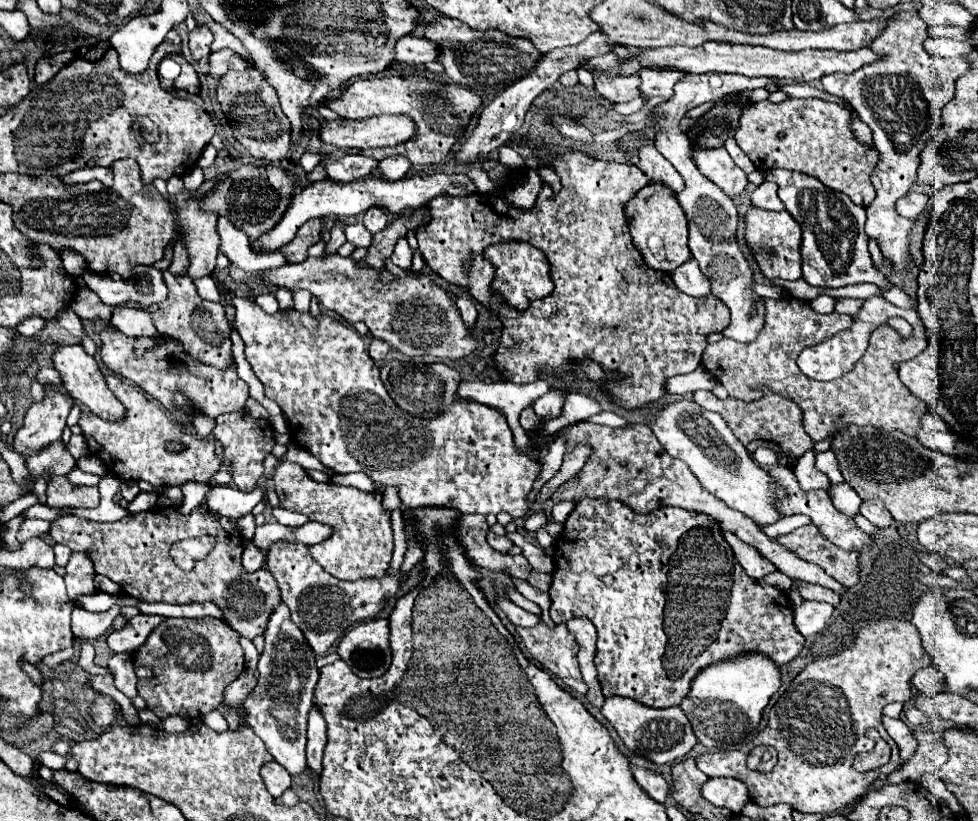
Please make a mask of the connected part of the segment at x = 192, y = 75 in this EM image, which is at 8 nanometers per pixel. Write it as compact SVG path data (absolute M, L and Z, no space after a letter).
M172 54L170 58L176 60L176 62L182 66L182 72L180 72L180 76L178 76L176 80L168 80L161 77L160 84L162 84L162 88L164 88L164 90L182 88L182 90L188 90L188 92L192 92L192 94L198 94L200 82L198 82L198 74L196 74L194 66L188 64L188 62L184 60L184 56L180 56L180 54Z

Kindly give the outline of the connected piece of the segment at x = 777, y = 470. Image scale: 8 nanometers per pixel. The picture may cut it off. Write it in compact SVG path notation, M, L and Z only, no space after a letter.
M778 464L778 466L766 466L764 470L768 470L772 476L776 476L776 482L778 482L780 488L786 492L786 498L780 502L780 512L784 512L784 516L790 516L790 514L806 514L806 516L812 520L812 524L814 524L832 544L836 544L838 548L844 548L844 550L858 550L858 552L860 552L860 550L870 550L870 548L874 546L872 536L868 536L866 532L862 532L852 518L840 514L840 512L834 508L834 504L832 504L832 500L830 500L830 496L828 496L826 490L802 492L800 486L798 486L796 476L792 474L792 470L786 468L786 466L782 466L782 464Z

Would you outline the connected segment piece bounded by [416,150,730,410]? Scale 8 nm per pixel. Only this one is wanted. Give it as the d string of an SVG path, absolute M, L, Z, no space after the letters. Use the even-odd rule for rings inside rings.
M570 150L568 154L550 156L546 164L556 168L562 190L556 200L548 200L548 184L542 182L542 190L536 198L536 204L528 210L510 204L502 194L483 196L436 196L428 204L430 220L418 228L418 250L422 252L426 264L434 274L444 278L448 284L458 286L480 302L488 312L496 314L504 328L500 334L498 348L492 352L494 370L516 384L530 384L540 380L540 370L558 370L558 382L572 386L576 382L574 370L582 360L590 358L604 370L604 378L598 384L612 396L614 404L624 410L638 410L666 394L666 378L678 374L690 374L700 366L702 352L706 348L706 338L712 332L722 332L728 326L730 312L728 306L716 296L706 300L692 298L676 288L670 274L656 272L644 264L642 252L632 242L628 216L624 212L628 200L636 196L646 184L648 178L632 164L610 164L582 154L580 150ZM500 242L528 242L540 248L550 262L550 278L554 282L552 294L542 300L536 300L524 312L508 306L500 294L492 292L492 280L496 278L496 268L486 260L484 250Z

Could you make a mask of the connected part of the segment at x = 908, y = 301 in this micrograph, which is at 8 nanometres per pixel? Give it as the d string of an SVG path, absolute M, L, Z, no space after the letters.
M890 288L890 290L882 290L882 296L888 300L888 302L892 302L892 304L896 304L896 306L900 306L900 308L908 308L908 310L916 310L916 300L914 298L910 298L904 290L900 290L900 288Z

